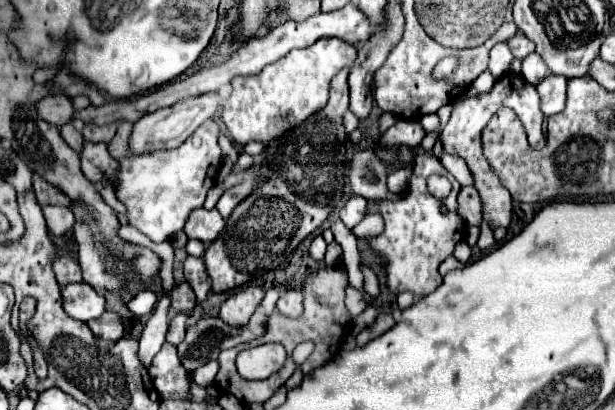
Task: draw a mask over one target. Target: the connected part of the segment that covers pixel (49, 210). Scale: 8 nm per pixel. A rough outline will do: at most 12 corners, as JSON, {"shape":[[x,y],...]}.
{"shape":[[46,205],[44,217],[52,235],[72,231],[74,213],[70,207]]}

